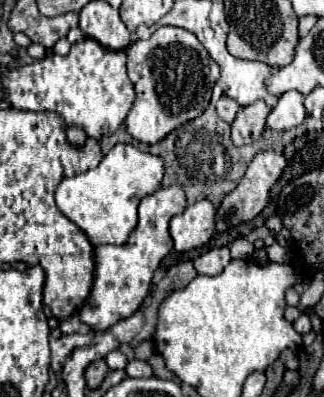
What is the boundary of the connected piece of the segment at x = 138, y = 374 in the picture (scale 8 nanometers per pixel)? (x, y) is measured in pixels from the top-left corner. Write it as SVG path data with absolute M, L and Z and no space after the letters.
M131 360L127 366L125 366L125 372L129 378L149 378L153 376L153 370L147 362L143 360Z

